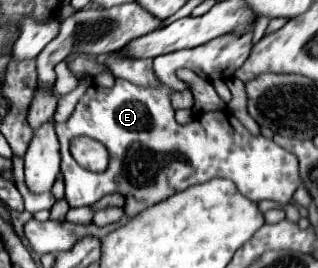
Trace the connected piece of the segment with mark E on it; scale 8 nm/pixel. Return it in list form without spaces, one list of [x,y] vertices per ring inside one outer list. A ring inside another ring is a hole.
[[[250,33],[242,37],[224,35],[194,49],[158,55],[154,59],[158,79],[156,87],[140,87],[126,79],[116,79],[112,89],[92,85],[78,101],[70,121],[56,125],[56,135],[60,139],[60,171],[66,181],[68,205],[86,207],[100,201],[100,197],[120,193],[140,205],[140,211],[124,211],[124,215],[132,219],[146,207],[156,205],[190,185],[206,183],[216,177],[234,181],[238,191],[250,201],[270,199],[286,205],[302,185],[296,155],[276,145],[274,139],[252,135],[228,111],[212,111],[180,125],[170,103],[172,93],[188,89],[188,83],[176,77],[178,67],[190,67],[204,79],[232,75],[248,59],[250,49]],[[76,135],[92,137],[108,149],[110,163],[106,171],[96,173],[79,166],[68,151],[70,139]]]

